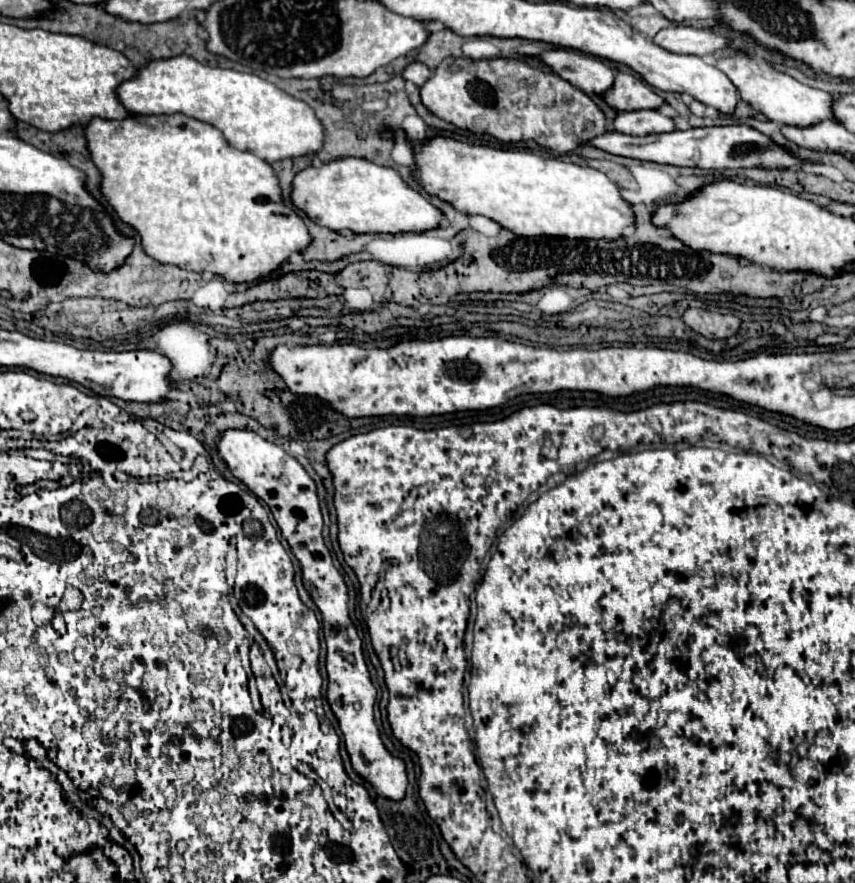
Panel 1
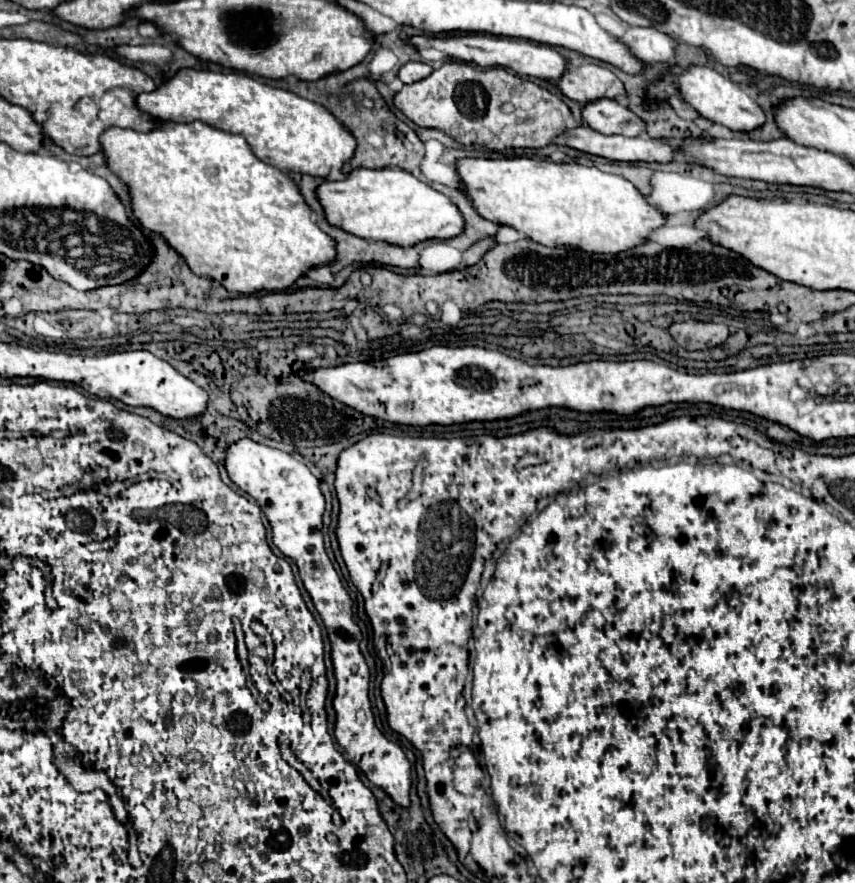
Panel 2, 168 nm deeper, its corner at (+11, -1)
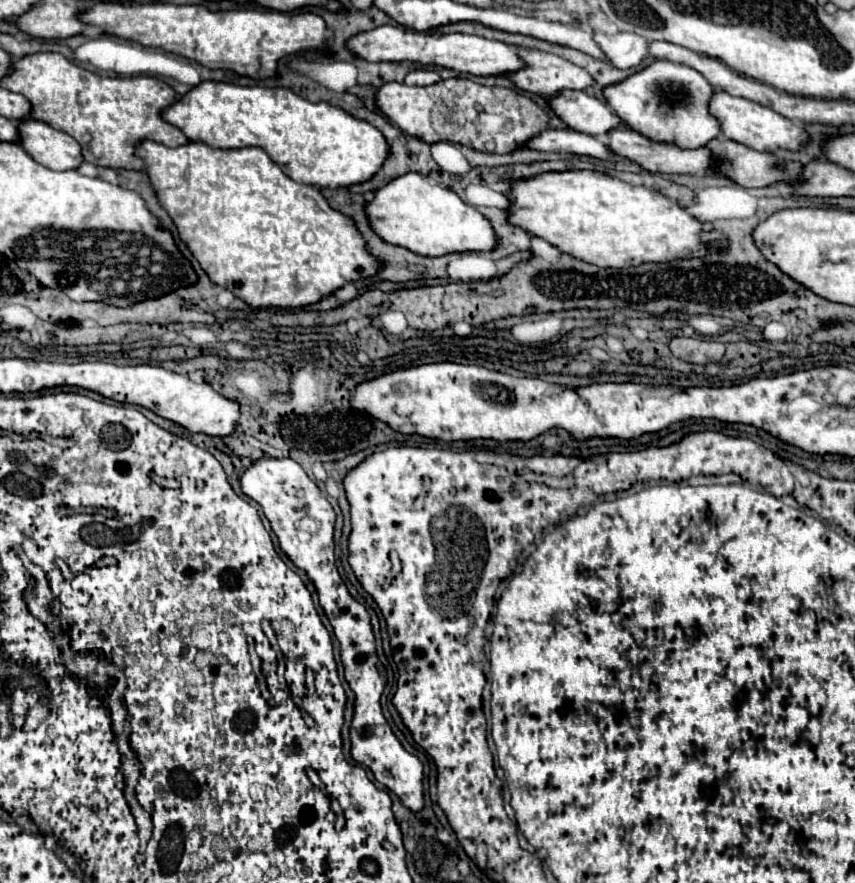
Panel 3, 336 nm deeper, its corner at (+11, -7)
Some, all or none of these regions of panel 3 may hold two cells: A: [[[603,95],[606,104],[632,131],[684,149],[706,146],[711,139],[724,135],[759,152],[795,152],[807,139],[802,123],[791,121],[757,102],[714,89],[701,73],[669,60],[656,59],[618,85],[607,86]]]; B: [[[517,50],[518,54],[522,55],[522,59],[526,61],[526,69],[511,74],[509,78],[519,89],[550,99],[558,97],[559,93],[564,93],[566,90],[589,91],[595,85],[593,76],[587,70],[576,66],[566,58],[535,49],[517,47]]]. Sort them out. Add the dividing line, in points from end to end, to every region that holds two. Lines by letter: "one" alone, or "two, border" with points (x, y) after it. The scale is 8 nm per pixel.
A: two, border (714, 89), (708, 99), (707, 110), (718, 121), (722, 134)
B: one

